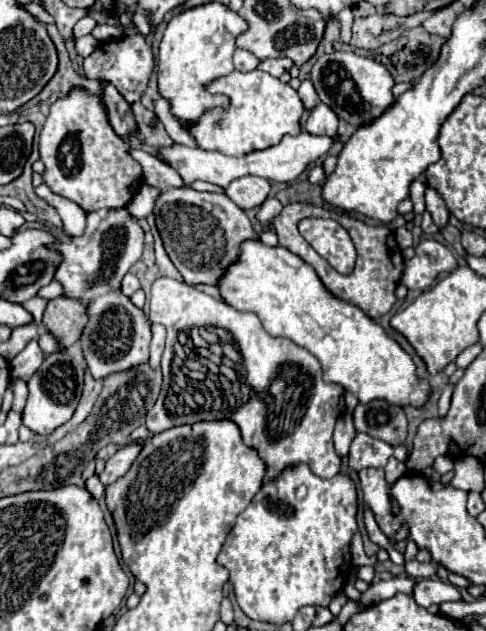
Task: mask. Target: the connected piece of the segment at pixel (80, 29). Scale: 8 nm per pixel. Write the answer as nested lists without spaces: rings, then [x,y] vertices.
[[[85,16],[83,20],[79,20],[79,22],[75,24],[75,28],[73,28],[73,36],[75,36],[75,38],[81,38],[81,36],[89,34],[89,32],[93,30],[95,24],[97,24],[97,22],[95,22],[91,16]]]

